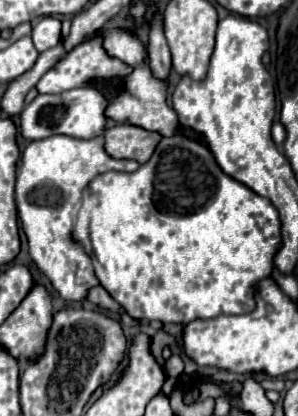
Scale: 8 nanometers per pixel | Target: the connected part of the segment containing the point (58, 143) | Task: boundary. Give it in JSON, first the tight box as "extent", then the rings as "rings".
{"extent":[16,136,140,302],"rings":[[[50,136],[44,140],[36,140],[30,142],[23,151],[20,165],[16,175],[16,208],[18,208],[18,216],[22,220],[22,230],[28,238],[28,248],[30,248],[30,256],[36,262],[36,266],[48,276],[48,280],[52,282],[52,286],[56,288],[56,292],[70,302],[82,300],[86,298],[86,292],[98,284],[98,278],[94,274],[92,268],[92,260],[86,254],[86,250],[82,248],[80,242],[76,242],[72,238],[72,228],[74,228],[74,220],[72,220],[72,208],[80,202],[82,192],[86,190],[86,186],[104,172],[116,170],[116,172],[134,172],[140,164],[136,160],[116,160],[112,156],[106,154],[104,150],[104,136],[96,136],[90,140],[80,140],[80,138],[72,138],[72,136]]]}

